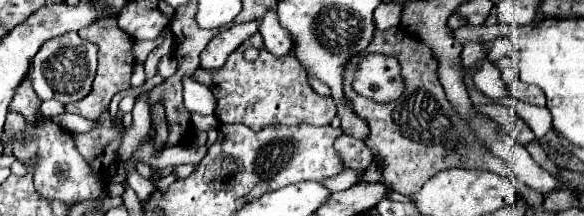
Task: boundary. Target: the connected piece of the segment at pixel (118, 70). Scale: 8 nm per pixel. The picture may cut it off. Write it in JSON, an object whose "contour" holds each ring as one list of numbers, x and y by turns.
{"contour":[[111,16,107,20,101,20,101,22,95,22,89,28,83,28,79,32,79,36,83,36,83,40,91,40,99,48,99,68,97,68,97,76,95,76,91,92,83,100,79,100,75,104,67,104,65,110,71,112,71,114,79,114,87,120,95,120,109,106,111,98,119,90,129,88,129,80,131,80,131,74,133,74,133,68,135,68,135,56,133,56,135,40,131,36,127,36,127,32,123,32,117,26,115,16]]}

